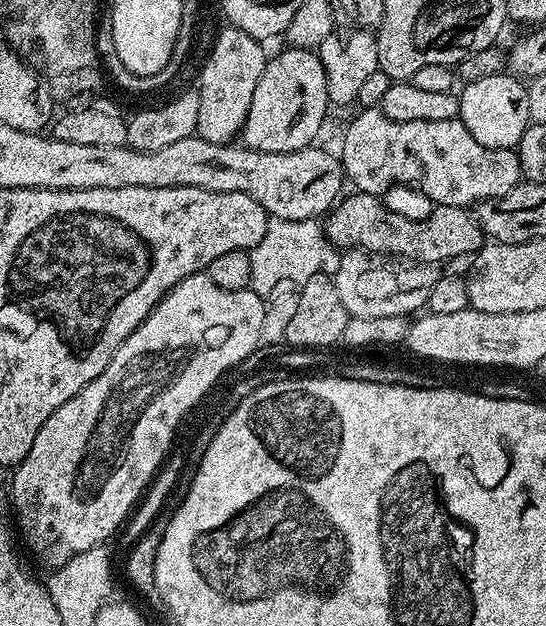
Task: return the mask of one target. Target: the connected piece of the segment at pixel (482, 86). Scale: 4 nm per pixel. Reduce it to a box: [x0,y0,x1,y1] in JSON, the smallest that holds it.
[459,73,530,148]

